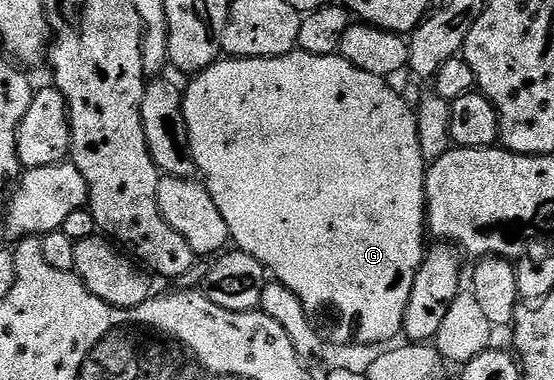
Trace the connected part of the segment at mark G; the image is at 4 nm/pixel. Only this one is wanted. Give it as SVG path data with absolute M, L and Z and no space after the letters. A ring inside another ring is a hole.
M294 50L287 56L250 56L248 58L218 58L213 64L208 64L192 77L193 80L183 92L181 105L185 111L185 121L187 122L187 134L189 135L189 149L193 155L193 161L197 163L197 172L200 179L204 181L205 188L215 198L215 206L219 206L219 214L223 214L223 222L227 222L232 243L240 251L251 254L265 267L270 273L275 275L276 283L287 286L303 302L303 306L315 306L316 304L333 304L336 308L341 308L345 312L345 317L353 320L357 328L361 331L361 337L357 339L358 344L379 346L383 340L389 340L392 336L400 337L403 332L403 316L407 314L407 302L411 302L411 286L415 286L415 274L419 274L419 266L423 262L427 251L425 236L427 237L427 217L425 214L425 170L427 161L423 158L423 150L419 146L419 130L417 129L417 113L395 89L392 88L390 81L383 76L376 76L368 73L367 70L358 69L349 60L331 56L312 56L300 50Z

